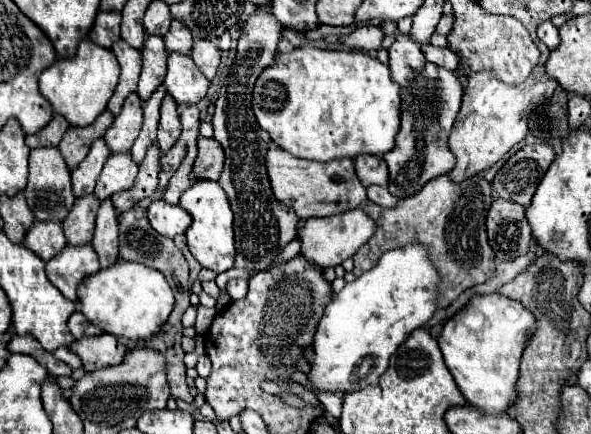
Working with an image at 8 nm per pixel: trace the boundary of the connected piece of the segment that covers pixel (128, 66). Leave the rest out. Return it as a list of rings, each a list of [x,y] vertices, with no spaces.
[[[116,41],[112,45],[112,53],[116,55],[118,59],[118,65],[120,65],[120,81],[116,85],[116,91],[114,95],[110,97],[108,101],[108,111],[112,115],[118,115],[120,113],[120,107],[124,103],[124,99],[136,91],[136,85],[138,85],[138,77],[140,77],[140,67],[142,67],[142,57],[140,57],[140,51],[138,49],[132,49],[130,45],[126,45],[126,41]]]

